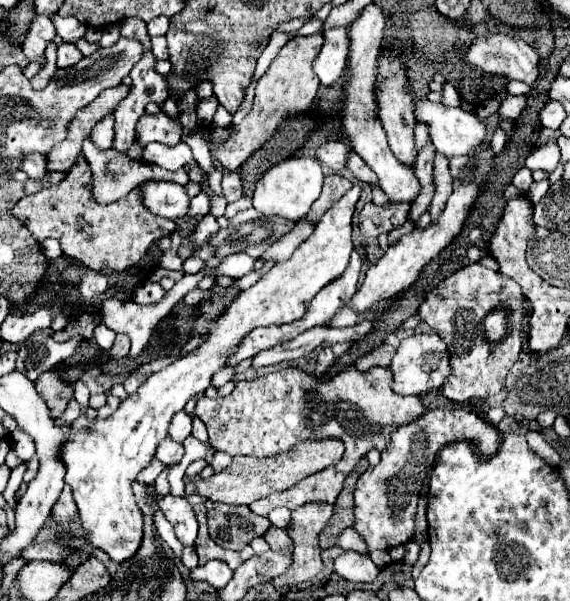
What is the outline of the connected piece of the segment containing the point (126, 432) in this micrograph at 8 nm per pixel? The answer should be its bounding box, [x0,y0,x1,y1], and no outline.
[63,185,361,563]

